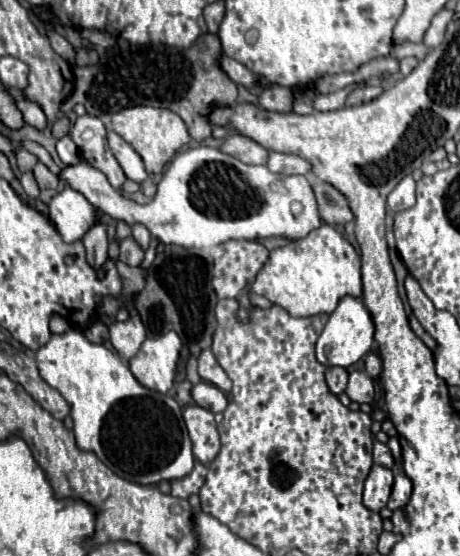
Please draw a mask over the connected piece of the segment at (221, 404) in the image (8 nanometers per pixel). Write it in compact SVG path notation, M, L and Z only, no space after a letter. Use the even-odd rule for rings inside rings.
M200 382L192 388L192 398L198 406L210 410L210 412L224 412L228 406L228 398L222 390L218 390L214 384Z

